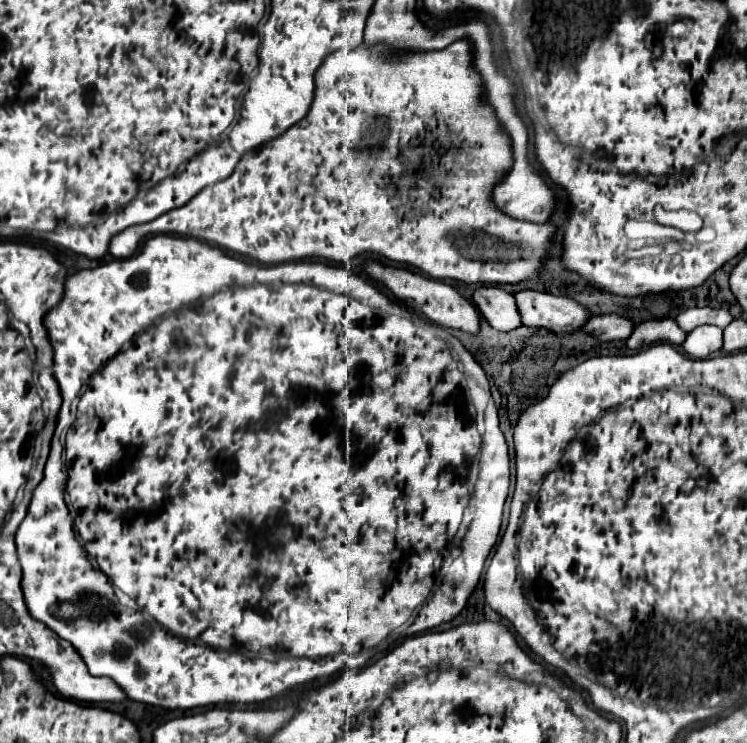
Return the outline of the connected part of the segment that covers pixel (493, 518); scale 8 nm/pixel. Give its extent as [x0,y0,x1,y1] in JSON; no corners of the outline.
[15,234,511,710]

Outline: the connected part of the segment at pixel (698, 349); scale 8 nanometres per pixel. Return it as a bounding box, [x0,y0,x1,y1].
[681,326,723,358]

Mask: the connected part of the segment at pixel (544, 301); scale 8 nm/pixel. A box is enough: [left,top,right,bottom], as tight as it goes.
[515,290,589,332]

